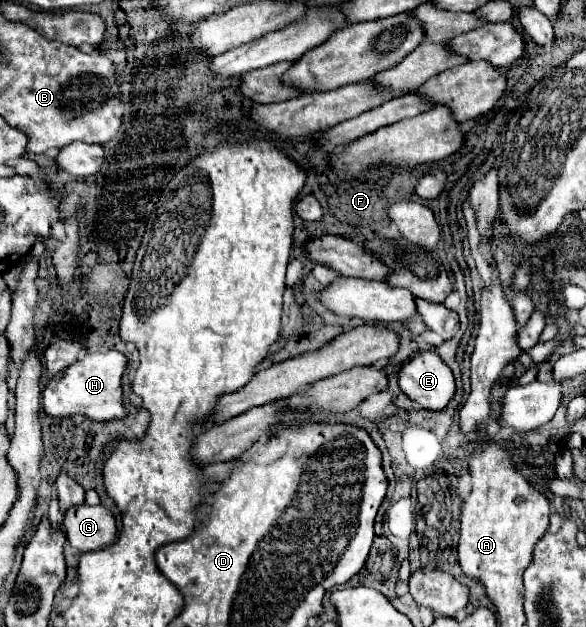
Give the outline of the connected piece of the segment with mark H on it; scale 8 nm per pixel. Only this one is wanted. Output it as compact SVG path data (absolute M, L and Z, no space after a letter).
M120 351L106 353L86 353L84 359L56 373L42 393L44 411L50 417L72 417L76 413L84 413L94 421L110 421L124 419L128 409L122 401L122 375L126 369L126 355Z

